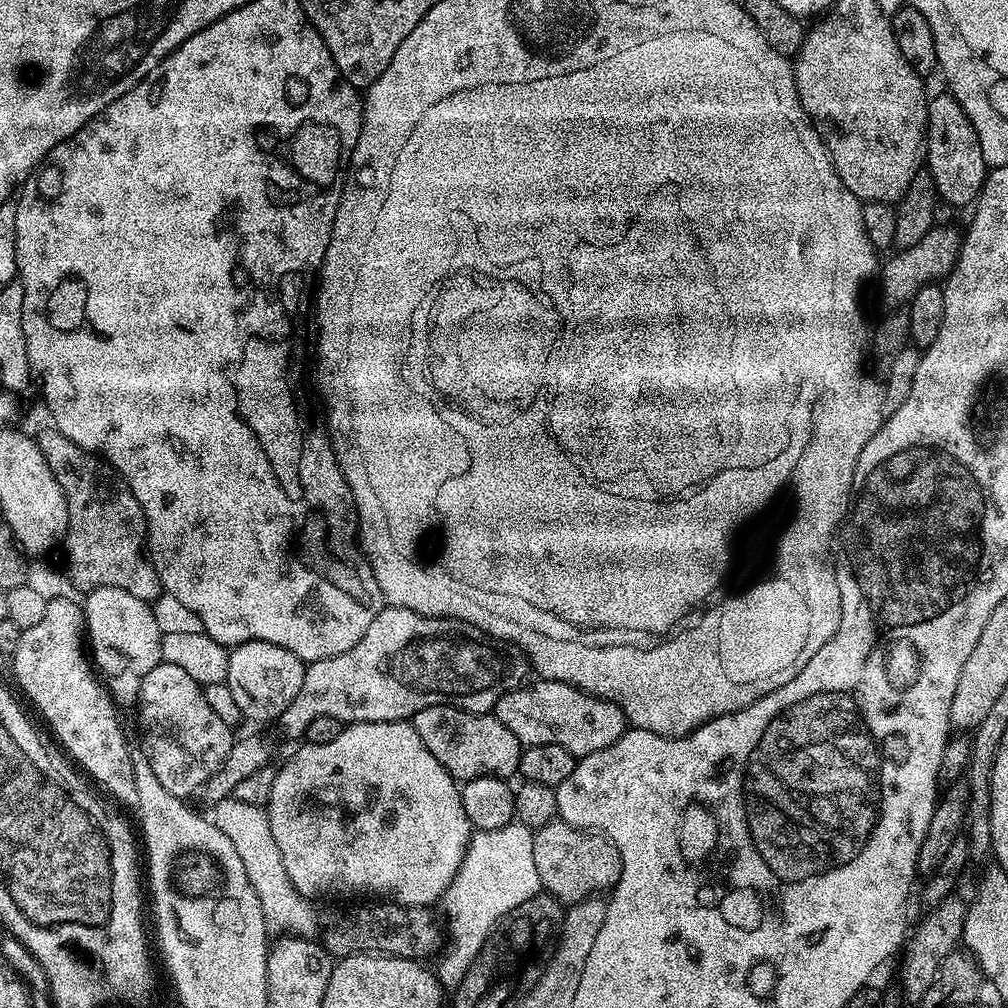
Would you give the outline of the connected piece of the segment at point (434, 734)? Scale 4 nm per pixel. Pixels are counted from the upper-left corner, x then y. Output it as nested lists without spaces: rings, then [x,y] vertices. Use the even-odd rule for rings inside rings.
[[[435,704],[418,710],[418,714],[414,714],[410,722],[414,730],[418,730],[418,738],[422,738],[426,750],[430,750],[430,754],[434,754],[434,758],[438,758],[438,762],[442,762],[442,766],[451,776],[455,776],[457,781],[463,782],[483,776],[512,778],[512,775],[515,777],[520,771],[521,742],[514,738],[514,734],[510,734],[510,730],[506,730],[506,726],[502,726],[502,722],[496,720],[495,715],[464,712],[450,704]]]

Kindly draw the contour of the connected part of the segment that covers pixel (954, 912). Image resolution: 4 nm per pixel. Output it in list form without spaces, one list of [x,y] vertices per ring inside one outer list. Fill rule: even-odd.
[[[957,898],[943,900],[941,904],[929,907],[928,913],[920,920],[920,925],[903,941],[900,960],[900,988],[904,996],[912,1002],[920,1001],[930,990],[930,982],[934,982],[934,974],[938,974],[938,966],[942,966],[942,958],[946,954],[957,951],[964,935],[964,917],[966,904]]]

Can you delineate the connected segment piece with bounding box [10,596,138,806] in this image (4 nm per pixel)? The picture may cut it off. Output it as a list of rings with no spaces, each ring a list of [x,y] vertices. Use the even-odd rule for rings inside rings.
[[[66,597],[49,599],[46,614],[34,626],[23,629],[18,650],[10,657],[12,672],[20,688],[44,715],[60,744],[113,796],[128,806],[135,805],[134,766],[130,743],[124,737],[120,716],[104,688],[92,677],[89,657],[82,643],[82,608]]]

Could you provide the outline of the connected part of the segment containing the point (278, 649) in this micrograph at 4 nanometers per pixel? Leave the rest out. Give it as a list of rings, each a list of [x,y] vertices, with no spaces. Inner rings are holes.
[[[248,640],[235,645],[228,654],[228,679],[230,694],[238,702],[241,717],[252,720],[275,721],[294,702],[304,677],[305,661],[299,660],[290,650],[270,642]]]

